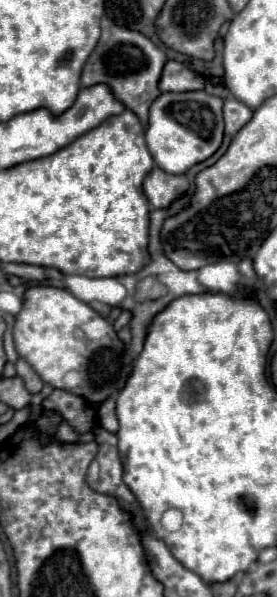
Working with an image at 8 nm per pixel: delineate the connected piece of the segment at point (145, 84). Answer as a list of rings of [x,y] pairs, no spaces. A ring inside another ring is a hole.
[[[104,18],[102,36],[82,70],[80,86],[88,88],[96,84],[106,84],[110,92],[116,96],[116,100],[120,100],[126,108],[136,112],[144,128],[148,128],[148,110],[152,102],[162,94],[158,88],[158,82],[160,82],[160,74],[166,60],[168,60],[166,52],[160,50],[150,38]]]

